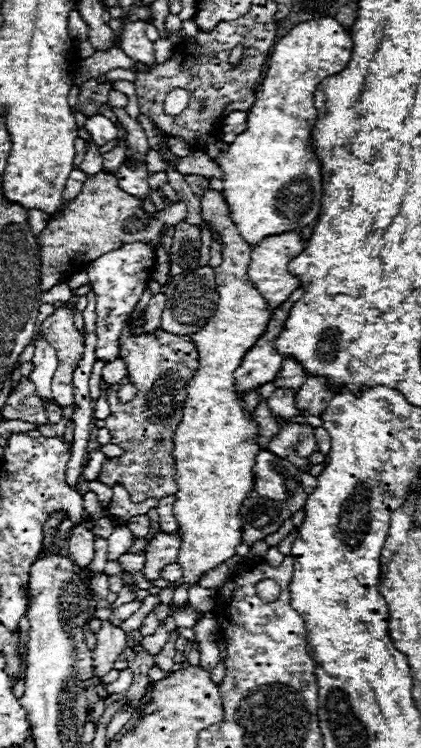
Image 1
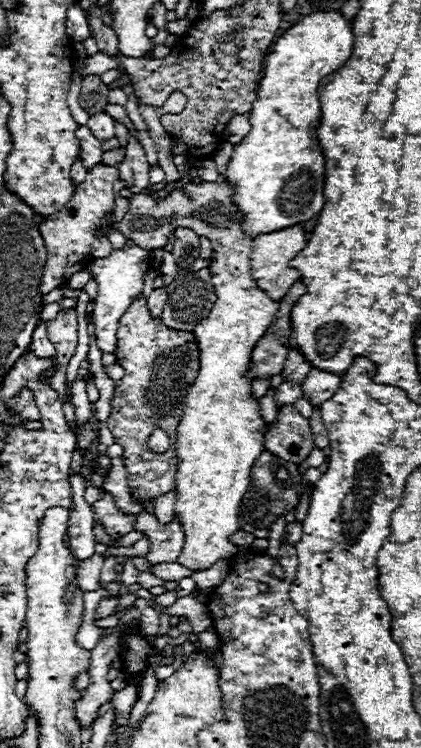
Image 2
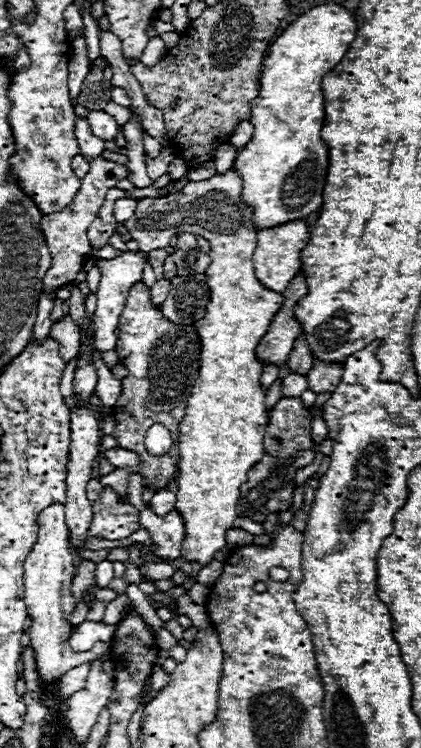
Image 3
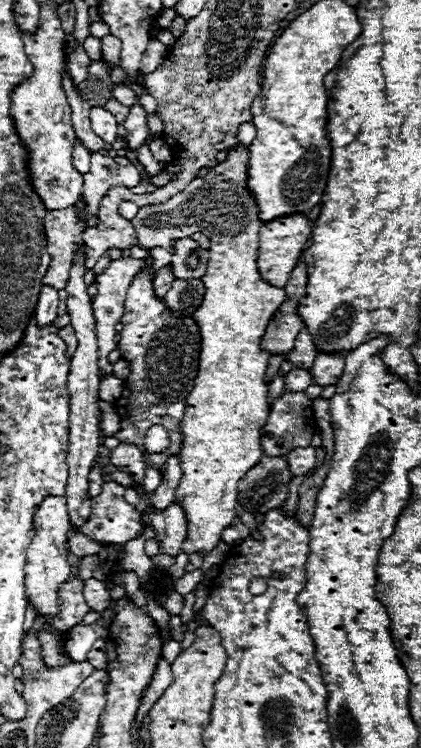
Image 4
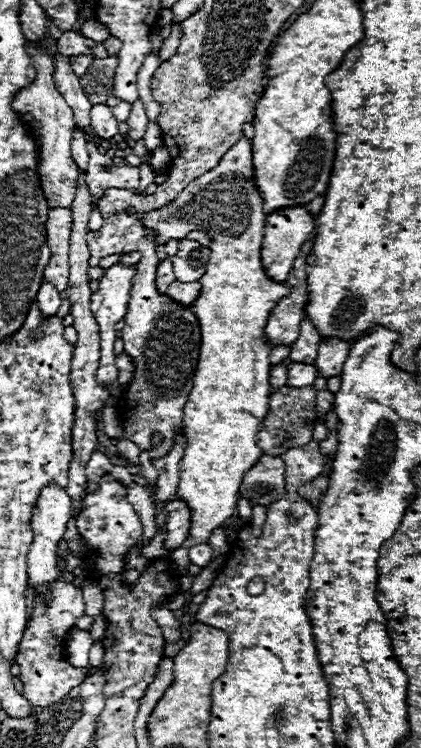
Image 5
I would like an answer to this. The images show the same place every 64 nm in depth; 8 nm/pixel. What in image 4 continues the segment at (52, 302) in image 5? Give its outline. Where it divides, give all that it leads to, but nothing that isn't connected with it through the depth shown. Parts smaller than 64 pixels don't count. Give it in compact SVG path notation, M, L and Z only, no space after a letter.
M42 286L40 296L38 296L38 304L36 304L38 326L50 324L58 316L56 310L58 310L58 290L52 286Z

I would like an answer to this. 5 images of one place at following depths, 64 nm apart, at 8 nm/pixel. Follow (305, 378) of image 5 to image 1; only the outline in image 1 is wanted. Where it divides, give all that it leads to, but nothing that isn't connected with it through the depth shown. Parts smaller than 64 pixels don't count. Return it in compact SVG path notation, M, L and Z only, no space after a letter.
M286 388L274 390L274 394L268 398L268 406L274 416L286 418L286 416L298 416L296 410L296 392L288 392Z

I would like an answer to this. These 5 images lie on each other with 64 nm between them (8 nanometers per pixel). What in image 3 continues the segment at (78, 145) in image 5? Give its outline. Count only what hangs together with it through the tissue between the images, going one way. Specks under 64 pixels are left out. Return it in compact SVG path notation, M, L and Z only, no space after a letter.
M76 154L74 158L72 158L72 170L74 170L74 174L78 176L78 178L84 178L84 174L88 172L88 160L82 156L82 154Z

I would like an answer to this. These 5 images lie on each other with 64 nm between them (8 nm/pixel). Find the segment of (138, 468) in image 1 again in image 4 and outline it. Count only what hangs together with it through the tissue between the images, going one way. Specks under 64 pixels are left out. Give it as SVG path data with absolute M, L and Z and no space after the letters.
M152 256L144 258L144 266L140 276L132 282L126 296L126 310L120 332L118 350L122 352L122 358L130 362L130 376L124 382L122 396L116 400L116 412L120 416L120 432L116 438L126 444L134 444L138 448L144 448L146 430L150 430L154 424L160 424L170 434L170 446L160 454L146 454L144 462L162 468L162 464L172 456L178 454L182 444L182 432L180 422L184 416L186 396L192 392L194 378L198 374L198 356L200 356L200 330L192 316L176 318L168 310L162 298L154 294L154 264Z

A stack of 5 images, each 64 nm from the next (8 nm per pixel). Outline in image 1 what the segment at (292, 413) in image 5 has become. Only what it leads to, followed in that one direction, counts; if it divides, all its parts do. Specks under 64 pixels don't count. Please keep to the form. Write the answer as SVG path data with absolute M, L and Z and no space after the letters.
M288 418L280 426L282 430L268 442L266 450L290 460L298 468L306 468L306 458L312 452L318 452L316 440L314 440L314 428L310 424L296 424Z

